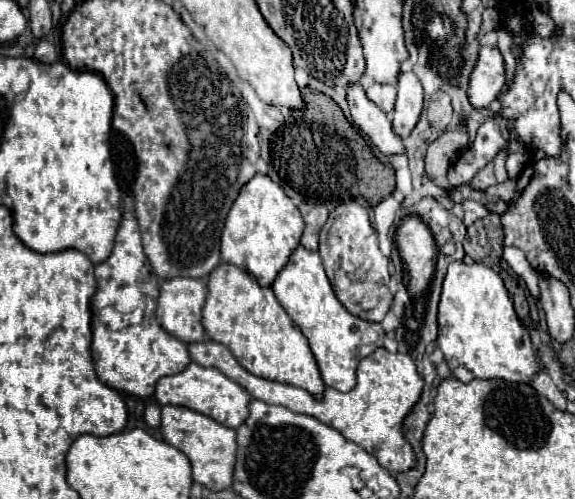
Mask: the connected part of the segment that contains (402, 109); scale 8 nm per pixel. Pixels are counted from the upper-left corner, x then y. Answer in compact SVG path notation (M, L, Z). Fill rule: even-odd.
M400 72L398 76L398 98L394 108L394 132L400 138L406 138L416 126L422 112L422 86L414 72Z

